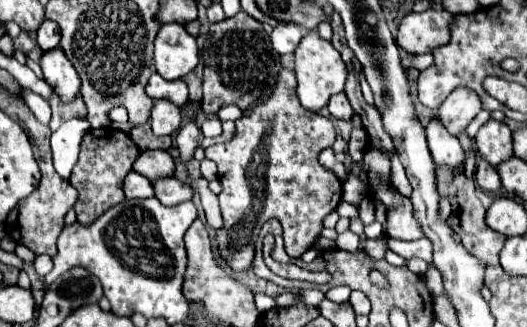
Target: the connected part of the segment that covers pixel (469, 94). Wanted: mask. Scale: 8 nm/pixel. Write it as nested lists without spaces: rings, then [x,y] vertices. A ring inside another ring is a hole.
[[[455,88],[437,110],[437,120],[449,134],[459,136],[467,124],[481,112],[479,96],[467,88]]]

